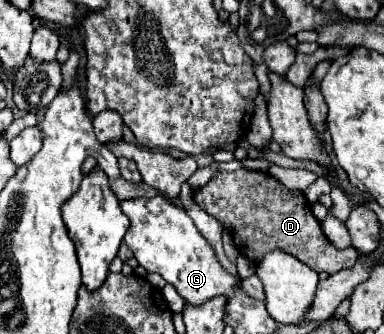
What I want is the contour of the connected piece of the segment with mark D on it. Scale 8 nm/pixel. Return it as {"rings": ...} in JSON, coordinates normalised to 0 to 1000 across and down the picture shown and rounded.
{"rings":[[[630,503],[599,527],[589,509],[568,509],[536,557],[500,575],[500,599],[552,653],[563,653],[604,707],[609,737],[656,790],[672,790],[698,754],[740,749],[823,814],[870,820],[875,808],[911,802],[927,784],[927,743],[906,737],[880,749],[844,707],[833,665],[802,623],[802,599],[776,569],[750,569],[703,521]]]}

